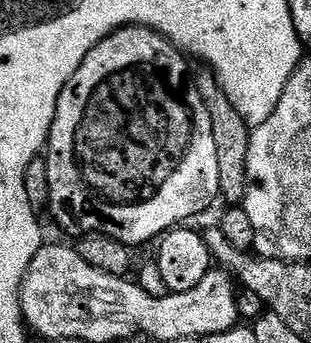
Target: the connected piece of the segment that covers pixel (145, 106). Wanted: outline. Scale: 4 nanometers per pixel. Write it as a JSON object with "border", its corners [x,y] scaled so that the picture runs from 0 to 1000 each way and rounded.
{"border":[[[395,76],[347,111],[328,114],[264,175],[251,210],[225,222],[174,327],[167,370],[154,388],[148,469],[154,475],[154,612],[167,636],[206,671],[241,688],[277,682],[338,682],[415,723],[441,723],[460,706],[511,697],[543,671],[576,662],[601,636],[643,624],[682,586],[698,586],[707,563],[701,536],[701,431],[688,420],[688,373],[675,364],[675,327],[637,268],[621,219],[605,216],[608,172],[553,125],[537,122],[508,93],[466,76]]]}

